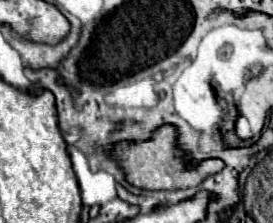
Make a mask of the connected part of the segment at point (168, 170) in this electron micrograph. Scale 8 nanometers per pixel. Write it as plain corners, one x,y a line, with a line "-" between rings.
164,125
158,129
158,133
154,135
152,141
144,141
138,145
120,145
118,153
122,153
122,161
120,167
126,171
126,177
132,185
142,187
142,189
180,189
180,187
194,187
198,185
204,177
218,173
224,163
218,159
210,159
210,161
202,161
196,169
188,171
184,161
184,153
180,153
174,147
174,127

